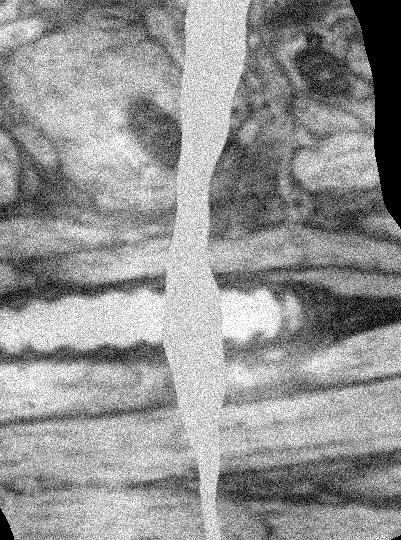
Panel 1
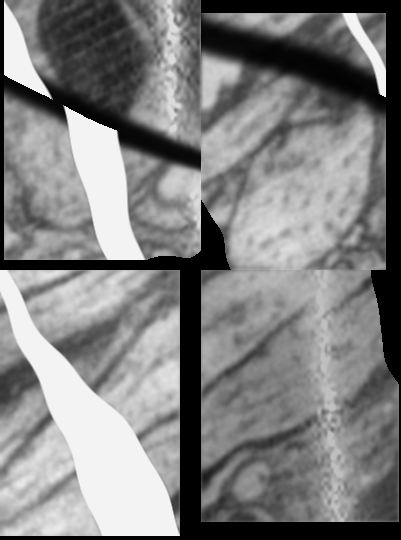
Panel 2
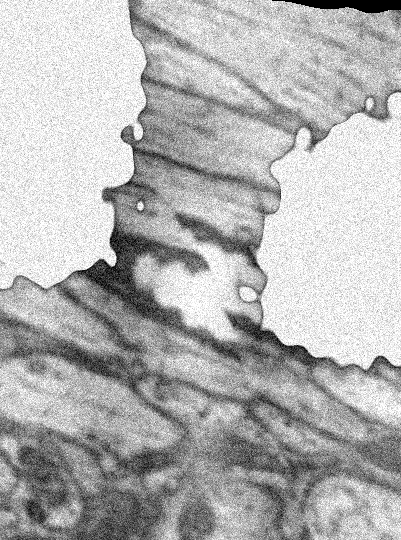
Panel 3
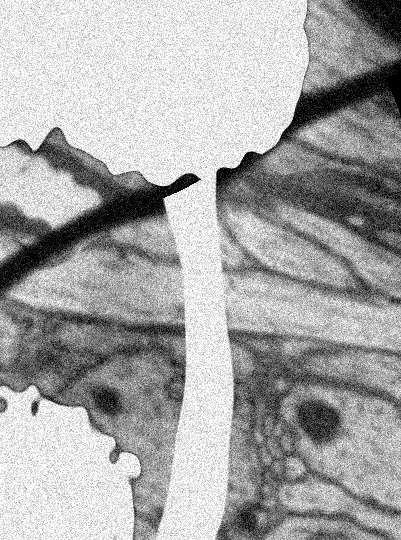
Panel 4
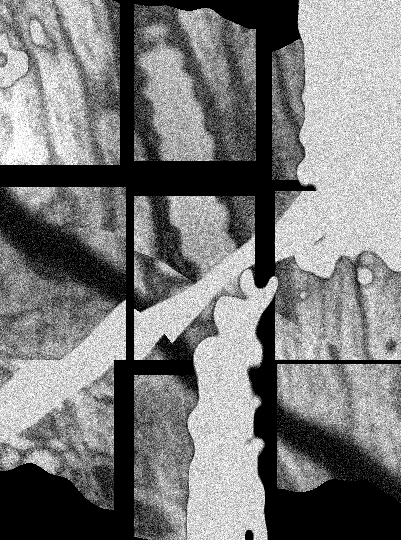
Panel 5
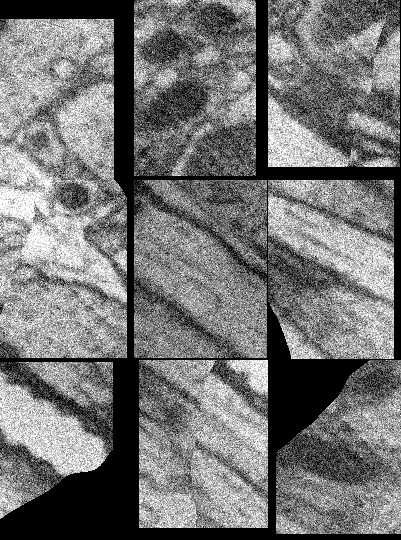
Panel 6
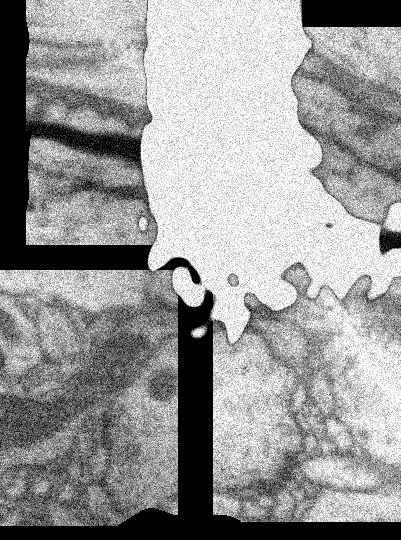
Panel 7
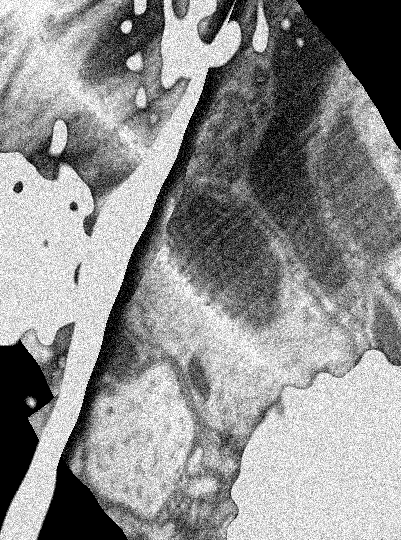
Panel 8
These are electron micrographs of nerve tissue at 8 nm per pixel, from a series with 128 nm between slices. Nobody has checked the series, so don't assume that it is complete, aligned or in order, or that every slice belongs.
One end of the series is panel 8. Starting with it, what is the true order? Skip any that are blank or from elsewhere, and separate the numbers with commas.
8, 2, 6, 5, 1, 3, 7, 4

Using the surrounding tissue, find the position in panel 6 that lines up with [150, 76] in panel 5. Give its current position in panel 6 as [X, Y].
[56, 422]

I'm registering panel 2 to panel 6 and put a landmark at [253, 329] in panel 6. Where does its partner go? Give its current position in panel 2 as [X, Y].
[174, 438]

